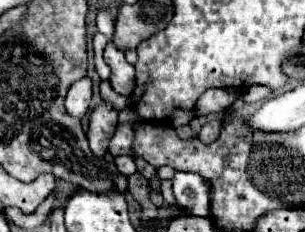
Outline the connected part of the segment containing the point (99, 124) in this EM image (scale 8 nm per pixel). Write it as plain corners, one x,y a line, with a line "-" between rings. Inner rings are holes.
101,102
93,112
91,112
91,122
87,130
87,140
91,146
91,152
95,158
105,158
107,146
117,130
117,112
111,108
111,104

